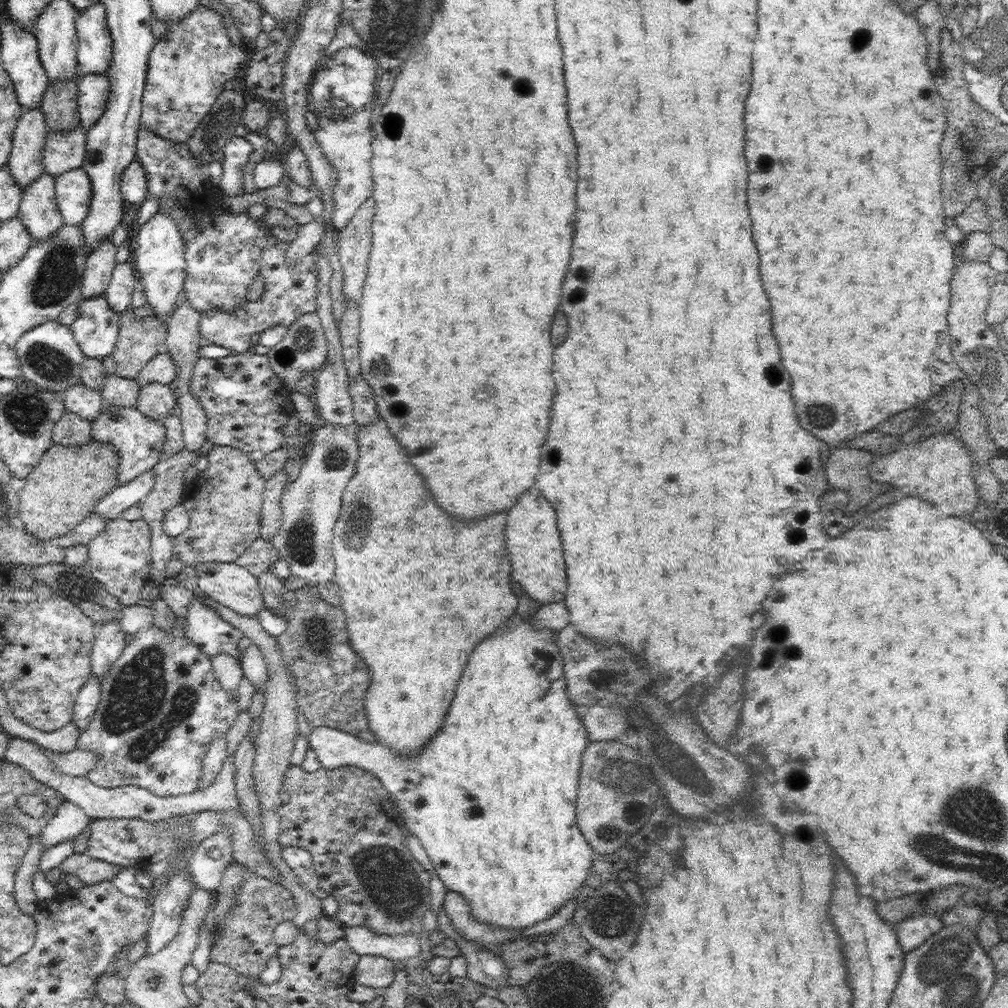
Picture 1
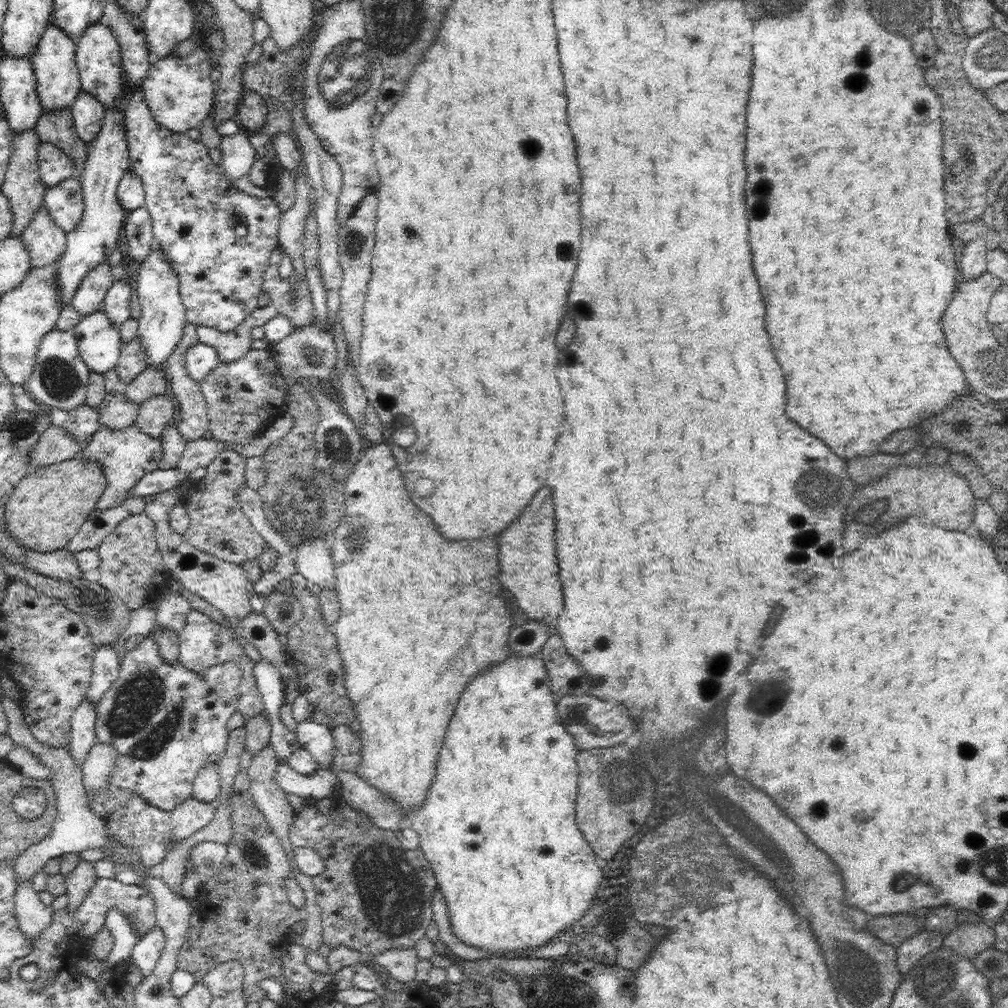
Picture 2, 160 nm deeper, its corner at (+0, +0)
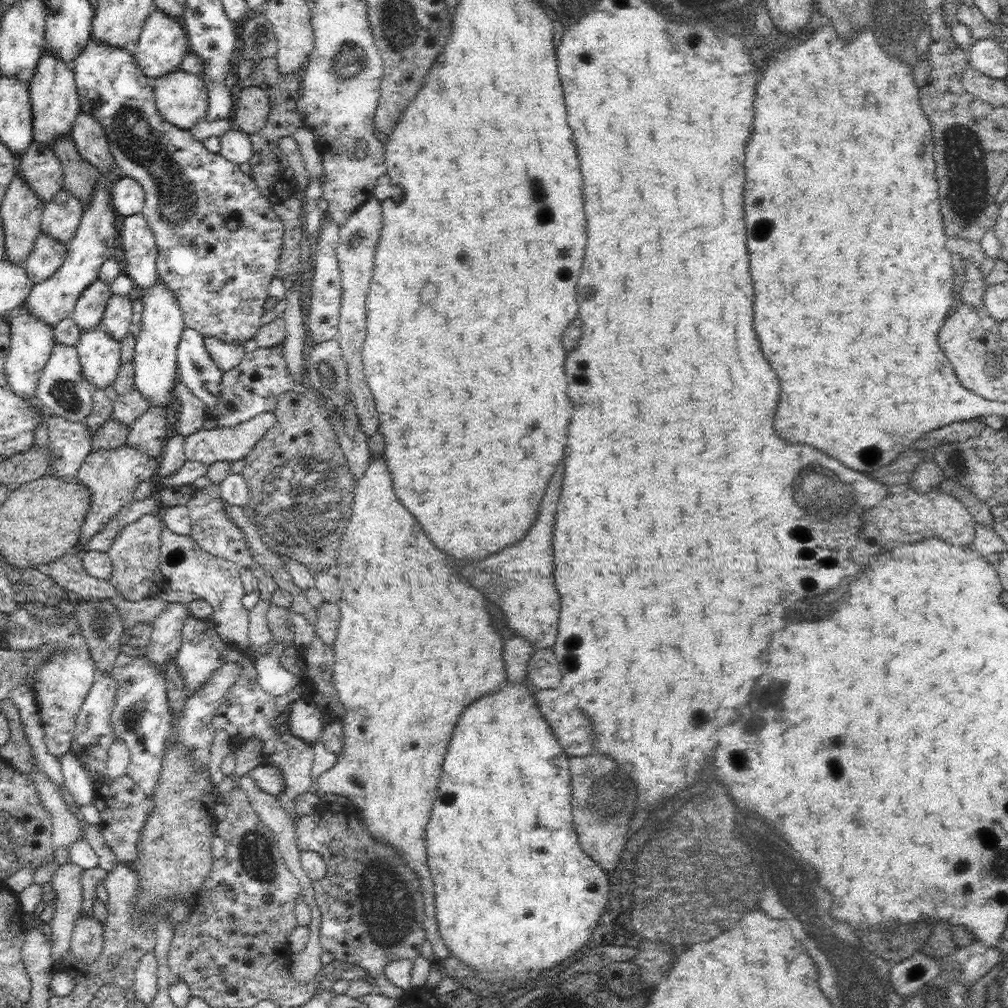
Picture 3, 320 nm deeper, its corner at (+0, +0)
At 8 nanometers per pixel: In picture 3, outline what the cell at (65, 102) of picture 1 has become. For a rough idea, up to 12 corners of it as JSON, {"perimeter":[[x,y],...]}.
{"perimeter":[[70,134],[50,146],[62,163],[63,188],[86,206],[100,172]]}

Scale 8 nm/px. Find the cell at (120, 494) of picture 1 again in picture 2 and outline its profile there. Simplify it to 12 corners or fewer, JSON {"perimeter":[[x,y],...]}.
{"perimeter":[[176,467],[145,474],[129,497],[152,496],[180,487],[189,474]]}

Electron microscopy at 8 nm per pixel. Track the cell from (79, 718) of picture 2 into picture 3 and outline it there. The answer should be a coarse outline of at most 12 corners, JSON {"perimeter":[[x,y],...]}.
{"perimeter":[[71,752],[60,759],[66,788],[77,806],[95,800],[94,781]]}

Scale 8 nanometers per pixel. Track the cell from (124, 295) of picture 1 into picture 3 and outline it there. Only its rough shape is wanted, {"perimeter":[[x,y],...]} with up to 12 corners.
{"perimeter":[[112,294],[102,325],[116,340],[129,335],[133,306]]}

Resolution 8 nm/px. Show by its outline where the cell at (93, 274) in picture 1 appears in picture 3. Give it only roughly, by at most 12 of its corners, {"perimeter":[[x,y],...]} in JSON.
{"perimeter":[[99,278],[70,314],[81,331],[102,325],[110,285]]}

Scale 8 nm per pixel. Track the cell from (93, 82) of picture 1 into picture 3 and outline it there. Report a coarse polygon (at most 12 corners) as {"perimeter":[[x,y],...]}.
{"perimeter":[[79,112],[71,130],[78,152],[98,172],[118,167],[102,125]]}

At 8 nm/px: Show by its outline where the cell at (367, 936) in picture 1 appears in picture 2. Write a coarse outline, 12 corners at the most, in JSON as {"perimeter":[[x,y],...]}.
{"perimeter":[[389,948],[373,958],[402,983],[416,976],[412,948]]}

